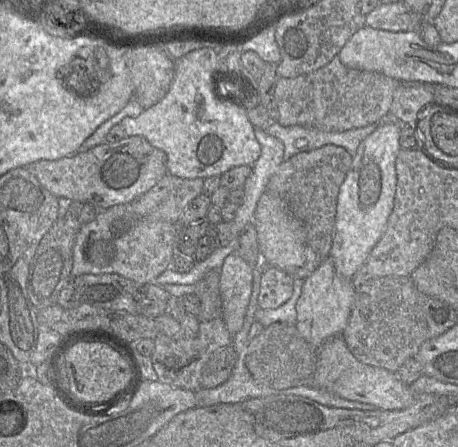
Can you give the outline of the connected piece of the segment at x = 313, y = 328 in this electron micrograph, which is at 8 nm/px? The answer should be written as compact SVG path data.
M328 256L310 276L304 279L301 295L296 303L295 326L302 337L320 348L327 339L341 335L348 324L355 293L352 280L340 276L332 258Z

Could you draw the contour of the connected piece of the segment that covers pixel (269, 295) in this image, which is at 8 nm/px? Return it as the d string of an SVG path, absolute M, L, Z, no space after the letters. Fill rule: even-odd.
M275 266L262 272L258 305L261 308L278 308L293 294L295 278Z

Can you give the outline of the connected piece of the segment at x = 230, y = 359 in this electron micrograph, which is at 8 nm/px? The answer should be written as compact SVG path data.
M232 344L214 351L202 370L202 388L214 388L230 377L237 361L237 353Z

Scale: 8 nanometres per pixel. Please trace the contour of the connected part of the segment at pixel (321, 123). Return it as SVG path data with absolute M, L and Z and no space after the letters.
M334 57L325 66L296 77L278 77L274 91L279 117L277 122L282 126L302 125L328 132L342 132L368 126L390 113L393 95L400 81L382 73L348 68Z

